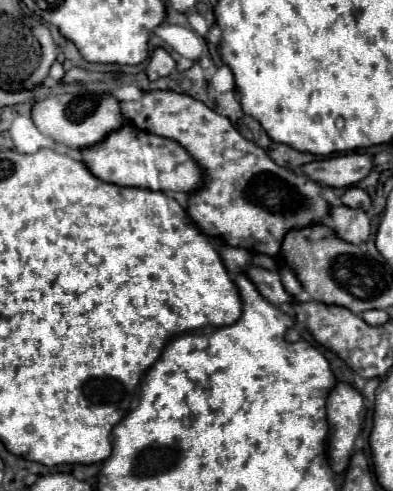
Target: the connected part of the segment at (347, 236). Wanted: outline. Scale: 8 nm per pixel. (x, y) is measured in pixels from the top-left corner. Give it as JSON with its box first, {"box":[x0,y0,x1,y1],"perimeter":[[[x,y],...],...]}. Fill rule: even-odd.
{"box":[331,205,371,245],"perimeter":[[[345,205],[331,207],[331,225],[341,239],[353,245],[365,243],[371,229],[369,217],[363,209],[351,209]]]}

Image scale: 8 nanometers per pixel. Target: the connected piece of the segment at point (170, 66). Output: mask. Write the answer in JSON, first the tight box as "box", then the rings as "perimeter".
{"box":[147,49,175,81],"perimeter":[[[155,49],[153,57],[149,61],[149,67],[147,67],[147,77],[151,81],[155,81],[159,77],[167,77],[173,69],[175,69],[173,57],[165,49]]]}

